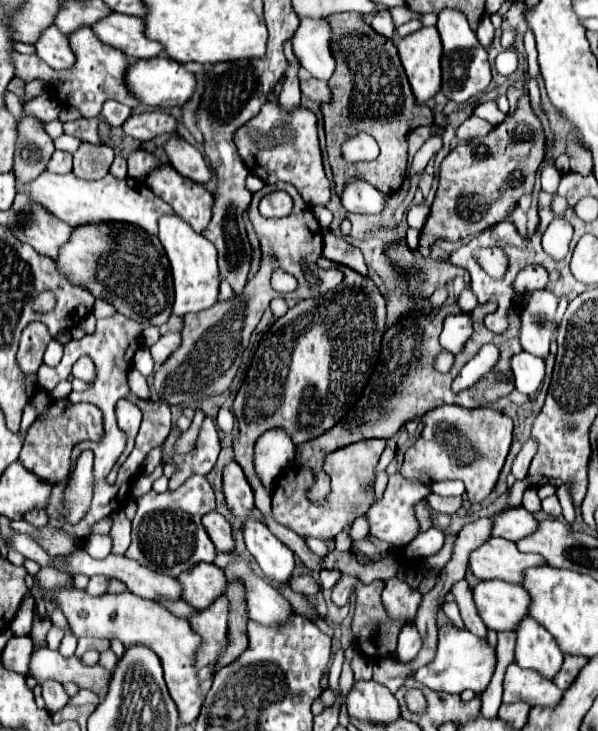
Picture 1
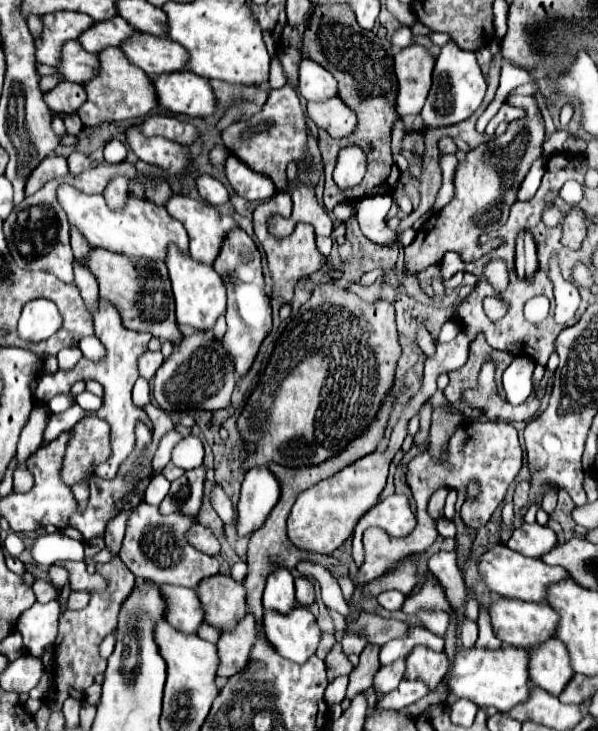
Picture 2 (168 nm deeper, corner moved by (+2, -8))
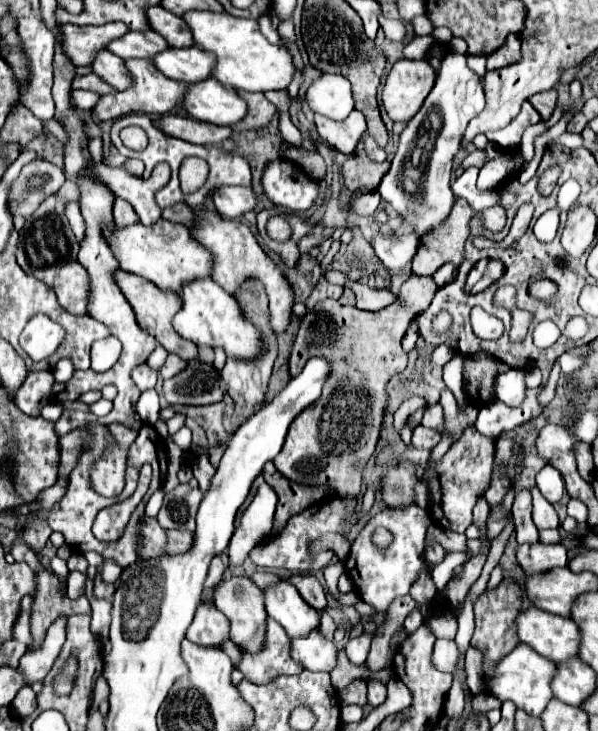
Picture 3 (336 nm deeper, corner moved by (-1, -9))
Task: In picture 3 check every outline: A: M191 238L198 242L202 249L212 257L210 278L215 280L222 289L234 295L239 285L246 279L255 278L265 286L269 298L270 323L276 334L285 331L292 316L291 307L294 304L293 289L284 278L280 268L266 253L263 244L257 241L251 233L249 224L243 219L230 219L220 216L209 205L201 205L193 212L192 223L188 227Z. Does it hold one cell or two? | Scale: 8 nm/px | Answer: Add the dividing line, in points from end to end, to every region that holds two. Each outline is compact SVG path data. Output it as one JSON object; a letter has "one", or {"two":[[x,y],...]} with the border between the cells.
{"A":"one"}

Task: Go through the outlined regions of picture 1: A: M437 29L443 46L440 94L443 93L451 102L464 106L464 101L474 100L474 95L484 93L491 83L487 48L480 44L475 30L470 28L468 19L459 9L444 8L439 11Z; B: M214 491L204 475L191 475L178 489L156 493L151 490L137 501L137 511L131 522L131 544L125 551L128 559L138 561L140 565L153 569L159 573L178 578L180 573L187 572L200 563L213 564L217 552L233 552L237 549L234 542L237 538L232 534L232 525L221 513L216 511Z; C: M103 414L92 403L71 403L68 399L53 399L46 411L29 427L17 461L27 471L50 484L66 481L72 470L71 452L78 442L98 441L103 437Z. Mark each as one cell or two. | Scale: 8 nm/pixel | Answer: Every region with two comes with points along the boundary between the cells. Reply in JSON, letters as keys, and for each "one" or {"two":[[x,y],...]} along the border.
{"A":"one","B":{"two":[[215,510],[208,512],[201,519],[201,523],[217,551]]},"C":"one"}

